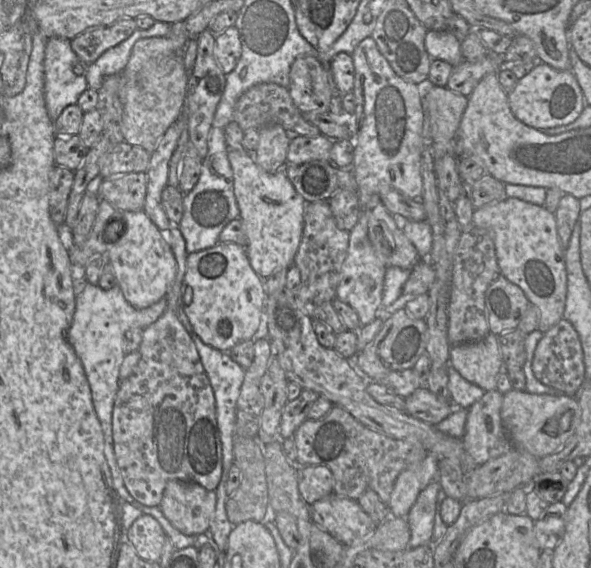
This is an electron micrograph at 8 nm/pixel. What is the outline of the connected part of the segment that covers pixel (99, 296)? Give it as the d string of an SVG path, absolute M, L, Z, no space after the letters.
M86 284L83 292L76 297L76 310L72 324L67 332L67 340L81 360L89 382L94 410L100 421L104 436L104 455L110 468L114 486L121 501L128 502L140 509L144 514L153 516L165 531L168 539L176 550L194 545L196 536L188 536L178 531L165 517L159 506L148 507L135 500L124 485L117 465L112 434L112 417L116 394L119 390L119 371L124 356L124 337L133 328L145 329L155 323L165 312L167 300L162 298L156 304L136 309L125 299L121 288L116 284L110 290L103 290L98 284Z

